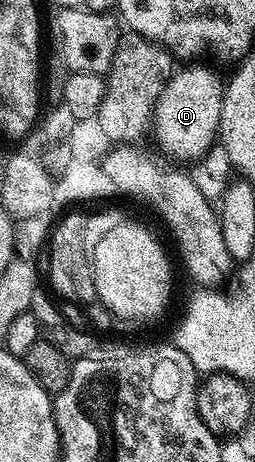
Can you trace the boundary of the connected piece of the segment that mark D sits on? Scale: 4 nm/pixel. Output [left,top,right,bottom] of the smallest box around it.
[154,61,224,161]

